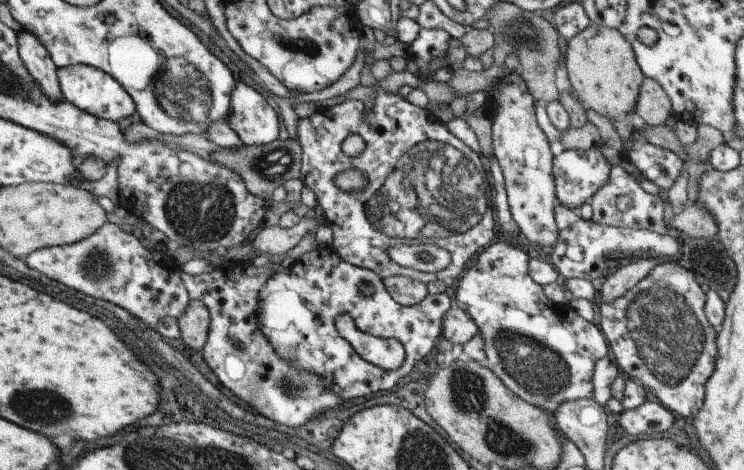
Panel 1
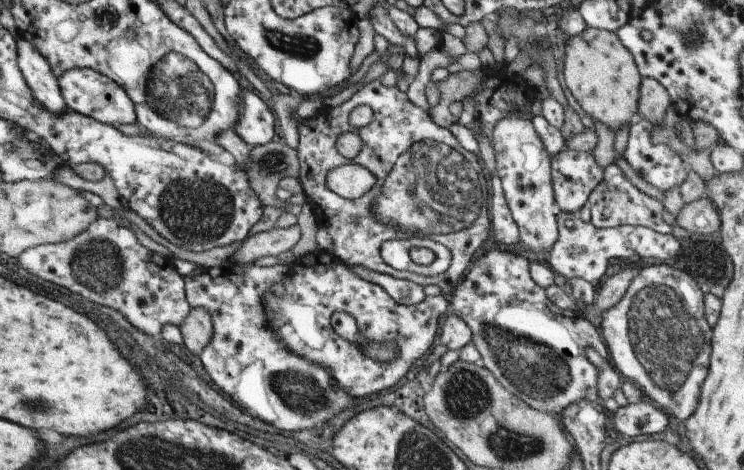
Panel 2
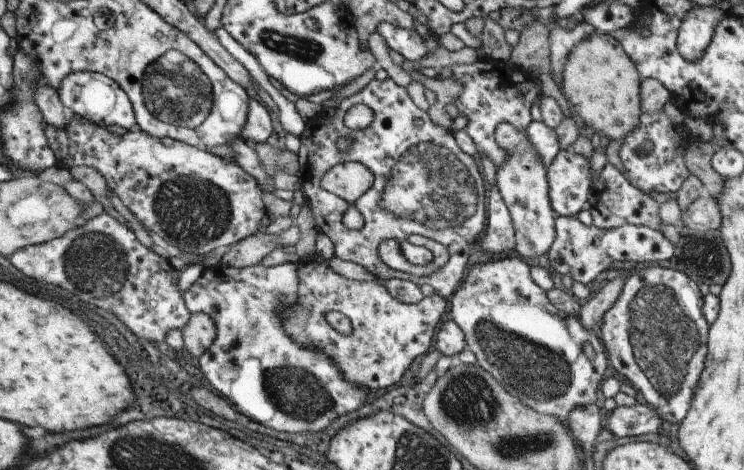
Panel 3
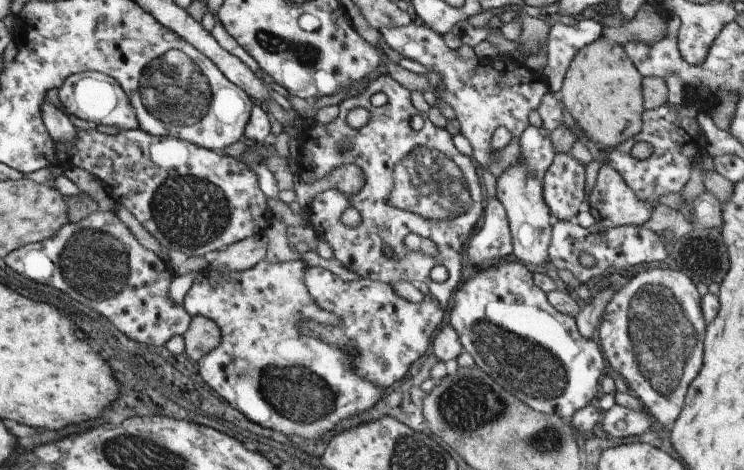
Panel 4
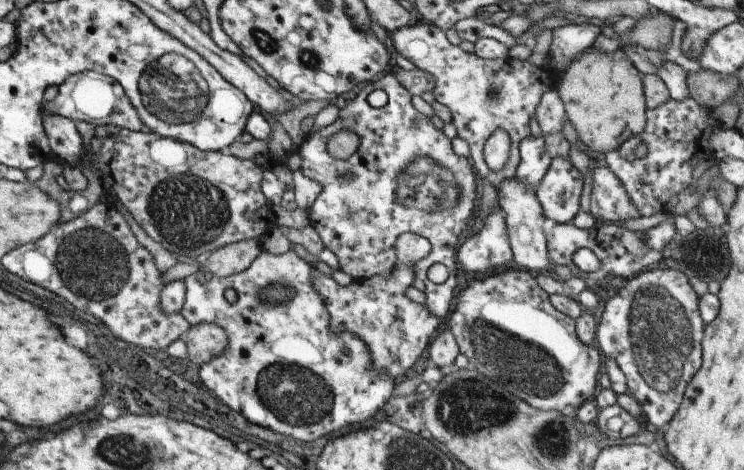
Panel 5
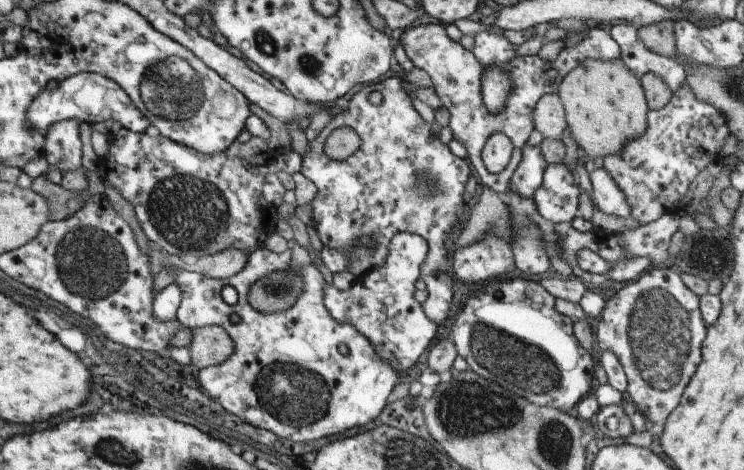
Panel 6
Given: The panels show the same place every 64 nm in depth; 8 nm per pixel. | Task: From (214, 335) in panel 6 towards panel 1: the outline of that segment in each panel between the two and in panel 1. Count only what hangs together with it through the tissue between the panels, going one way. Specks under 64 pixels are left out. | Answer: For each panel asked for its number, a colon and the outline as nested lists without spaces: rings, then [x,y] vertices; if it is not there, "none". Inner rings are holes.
1: [[[189,302],[185,308],[185,314],[177,318],[179,332],[181,332],[181,342],[191,348],[193,352],[203,350],[207,342],[207,334],[211,328],[211,318],[209,312],[201,302]]]
2: [[[203,308],[191,310],[185,316],[185,322],[179,326],[179,330],[181,330],[183,344],[187,346],[187,350],[193,352],[193,354],[197,354],[197,356],[203,352],[203,348],[213,338],[213,322],[211,322],[211,316]]]
3: [[[201,312],[201,314],[191,314],[191,318],[189,318],[187,326],[181,330],[181,334],[183,334],[183,348],[193,358],[199,358],[213,346],[217,328],[215,328],[215,322],[211,320],[211,316]]]
4: [[[197,316],[197,318],[191,318],[191,324],[181,338],[185,340],[185,354],[191,360],[199,362],[203,356],[207,356],[211,350],[219,346],[221,330],[209,318]]]
5: [[[217,324],[191,326],[183,334],[183,342],[187,346],[187,358],[191,360],[191,364],[197,364],[199,368],[209,360],[221,356],[229,344],[227,332]]]

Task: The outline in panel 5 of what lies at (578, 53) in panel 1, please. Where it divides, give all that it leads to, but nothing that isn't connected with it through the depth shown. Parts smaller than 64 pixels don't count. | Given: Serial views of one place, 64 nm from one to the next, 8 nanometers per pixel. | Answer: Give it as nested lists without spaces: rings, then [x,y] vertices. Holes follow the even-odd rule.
[[[621,48],[613,54],[581,54],[577,60],[573,60],[569,70],[565,70],[559,80],[561,82],[555,92],[559,94],[565,116],[577,132],[577,138],[583,142],[585,152],[607,154],[619,150],[619,146],[623,146],[629,138],[645,130],[647,106],[641,74]]]

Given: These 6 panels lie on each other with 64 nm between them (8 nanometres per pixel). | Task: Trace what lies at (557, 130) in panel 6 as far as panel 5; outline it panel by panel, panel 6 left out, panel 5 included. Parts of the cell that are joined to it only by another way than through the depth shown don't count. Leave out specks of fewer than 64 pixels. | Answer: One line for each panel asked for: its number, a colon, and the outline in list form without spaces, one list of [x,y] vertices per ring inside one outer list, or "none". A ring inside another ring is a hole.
5: [[[549,90],[541,96],[541,102],[535,108],[535,122],[539,124],[543,136],[551,136],[551,134],[559,134],[561,126],[565,122],[565,108],[563,102],[559,98],[559,94],[555,90]]]

